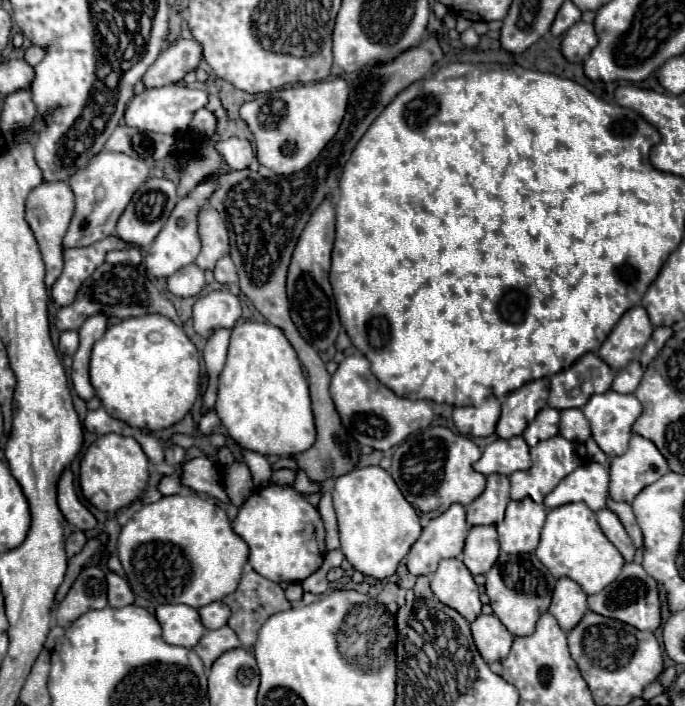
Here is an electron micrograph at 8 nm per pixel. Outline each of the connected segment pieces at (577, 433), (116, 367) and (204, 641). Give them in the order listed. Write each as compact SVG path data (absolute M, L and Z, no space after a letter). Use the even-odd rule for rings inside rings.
M563 409L561 411L561 421L559 421L559 433L569 439L569 441L579 441L585 443L591 437L589 423L581 409Z
M163 315L129 317L111 325L91 355L91 385L103 409L129 427L163 431L179 423L199 395L199 353L185 331Z
M227 625L221 627L221 629L215 629L215 631L205 631L205 635L201 637L201 641L193 647L193 651L201 657L205 669L209 669L213 665L213 661L229 651L229 649L235 649L235 647L241 647L237 635L233 629L229 629Z

